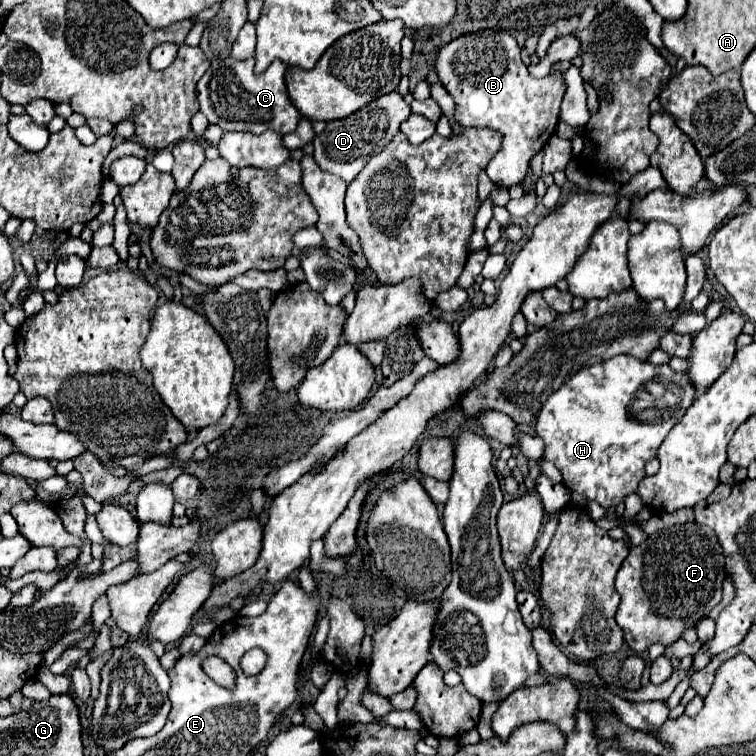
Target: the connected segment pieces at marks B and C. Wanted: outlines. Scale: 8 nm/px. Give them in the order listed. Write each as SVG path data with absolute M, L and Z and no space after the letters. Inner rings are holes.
M477 31L461 35L437 49L433 69L441 85L455 101L455 119L463 127L489 127L501 133L503 143L487 165L489 179L499 187L519 185L529 161L539 153L559 123L559 107L565 95L563 73L535 79L519 57L519 45L507 31Z
M233 57L211 61L209 71L205 71L205 75L197 83L197 101L201 113L209 119L209 123L219 125L223 131L263 133L271 129L281 131L281 135L295 131L301 115L299 111L295 111L293 103L287 97L287 87L283 81L287 65L281 61L271 63L269 69L261 75L255 75L253 67L253 57L245 61L237 61Z

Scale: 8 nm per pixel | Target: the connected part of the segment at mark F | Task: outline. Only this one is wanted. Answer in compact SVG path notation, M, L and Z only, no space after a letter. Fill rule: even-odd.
M691 523L691 535L685 529L661 529L649 535L639 547L631 547L629 557L623 561L617 577L615 589L621 595L621 603L617 609L617 625L625 633L625 641L637 653L647 651L649 645L675 643L681 633L689 627L695 627L701 619L709 615L709 611L721 601L721 585L725 579L725 557L715 533L709 527Z

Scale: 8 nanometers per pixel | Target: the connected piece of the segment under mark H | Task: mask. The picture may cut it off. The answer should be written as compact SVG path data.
M617 355L617 357L611 357L607 361L601 361L601 363L595 363L595 365L589 365L589 367L583 367L579 369L565 385L561 385L561 389L557 389L545 403L545 407L539 411L539 417L537 417L537 423L535 423L535 429L537 429L537 435L545 441L545 461L551 461L563 475L563 483L569 491L577 491L577 493L583 493L589 501L599 501L601 507L605 511L609 511L611 505L617 505L619 501L623 501L629 493L633 493L639 485L639 481L645 477L645 463L653 457L657 457L657 449L659 445L663 443L663 439L667 437L667 433L681 421L681 417L687 413L687 409L691 407L695 399L695 387L689 379L689 375L685 371L673 371L669 365L651 365L649 361L639 361L639 359L633 359L633 355Z

